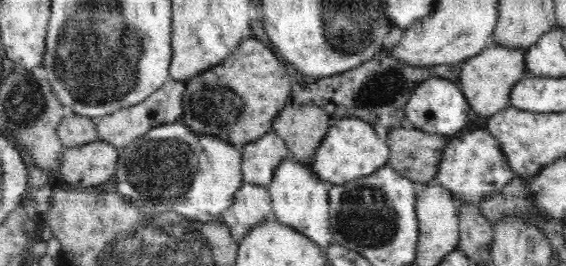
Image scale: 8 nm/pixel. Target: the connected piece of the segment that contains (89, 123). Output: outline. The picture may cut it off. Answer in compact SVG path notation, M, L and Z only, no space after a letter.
M67 113L57 127L58 137L66 148L81 146L98 141L94 119Z

